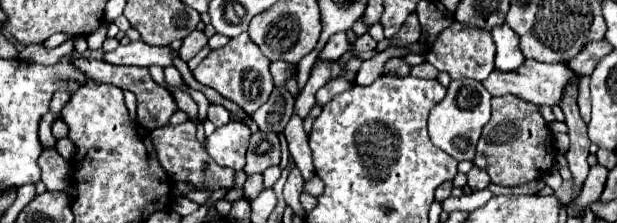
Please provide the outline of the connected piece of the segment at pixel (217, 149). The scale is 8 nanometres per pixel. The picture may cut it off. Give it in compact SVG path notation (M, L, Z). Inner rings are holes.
M230 121L218 127L206 139L206 151L218 165L232 167L234 171L238 171L244 167L244 153L248 149L250 135L252 133L248 125L240 121Z

